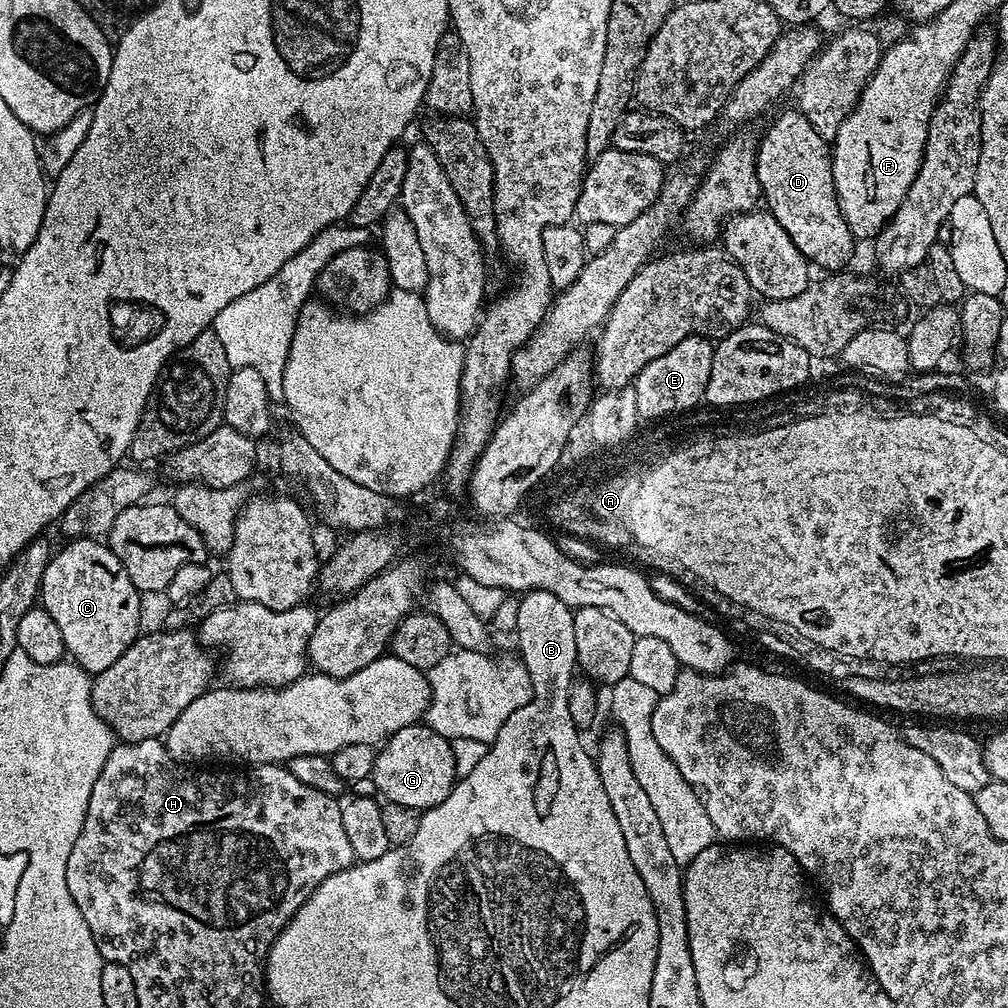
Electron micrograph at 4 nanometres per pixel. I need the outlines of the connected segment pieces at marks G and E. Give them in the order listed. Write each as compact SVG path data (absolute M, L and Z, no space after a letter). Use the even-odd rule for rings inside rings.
M427 723L402 726L379 745L371 772L377 793L387 803L427 810L438 806L452 792L458 777L454 768L451 740L438 734Z
M693 334L682 338L676 346L670 346L666 354L647 364L634 381L638 416L645 421L656 420L659 416L668 416L671 412L680 412L701 403L710 378L713 347L713 341L707 335Z

